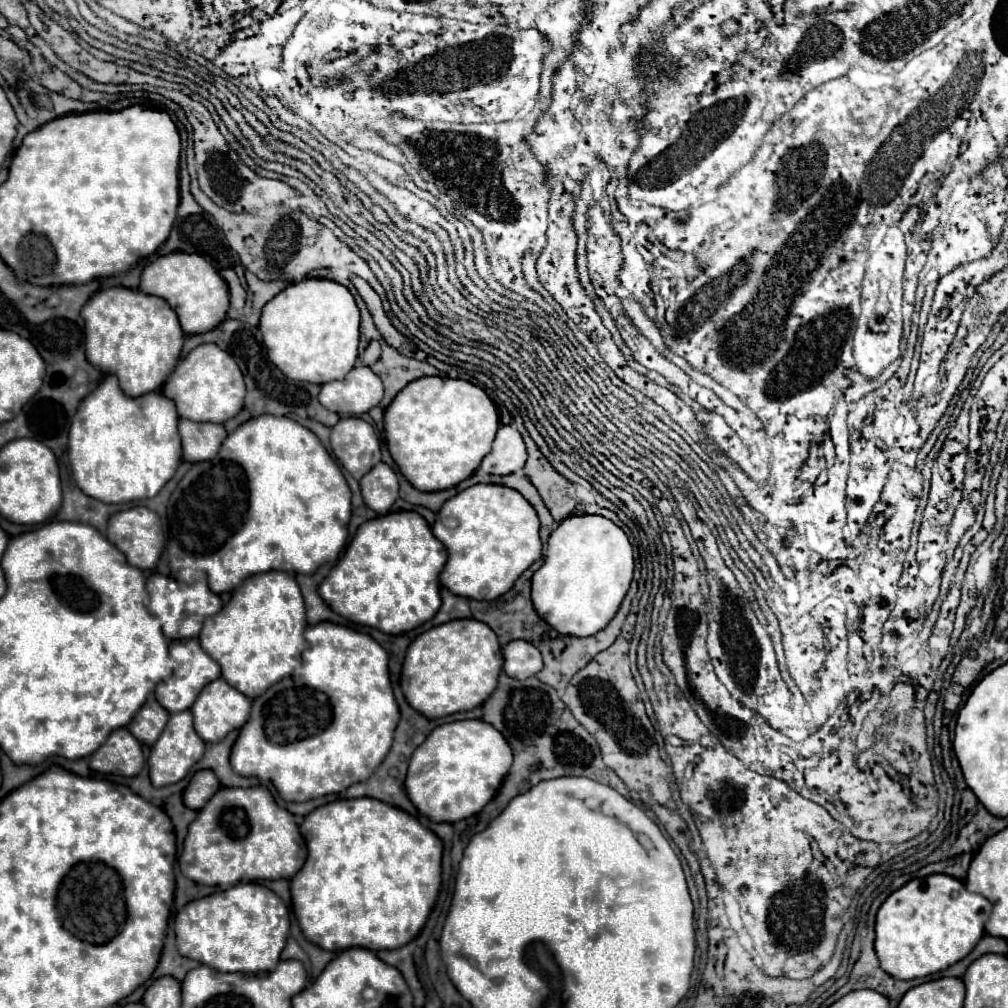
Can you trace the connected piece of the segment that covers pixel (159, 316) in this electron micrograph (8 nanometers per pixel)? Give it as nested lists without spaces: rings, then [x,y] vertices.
[[[109,287],[95,293],[81,311],[85,319],[85,353],[91,365],[103,373],[113,373],[127,395],[143,395],[149,391],[159,391],[167,375],[175,369],[183,347],[183,329],[175,311],[155,295],[145,295],[139,289],[129,287]]]

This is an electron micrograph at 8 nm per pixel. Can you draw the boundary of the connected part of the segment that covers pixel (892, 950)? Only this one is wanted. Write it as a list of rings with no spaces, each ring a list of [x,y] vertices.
[[[937,873],[925,879],[911,879],[893,891],[877,911],[875,953],[883,971],[895,979],[915,979],[947,969],[977,945],[989,913],[991,903],[981,895],[969,893],[955,877]]]

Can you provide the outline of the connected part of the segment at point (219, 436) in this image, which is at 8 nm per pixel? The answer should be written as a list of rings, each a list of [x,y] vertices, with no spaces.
[[[181,419],[179,435],[183,439],[183,459],[197,463],[215,457],[215,451],[219,451],[227,431],[219,423],[197,423]]]

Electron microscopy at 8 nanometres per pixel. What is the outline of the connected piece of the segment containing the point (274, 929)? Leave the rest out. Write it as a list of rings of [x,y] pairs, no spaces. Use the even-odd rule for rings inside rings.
[[[237,883],[223,893],[189,901],[175,915],[179,953],[217,971],[271,971],[279,963],[287,933],[289,913],[285,903],[277,893],[257,883]]]

